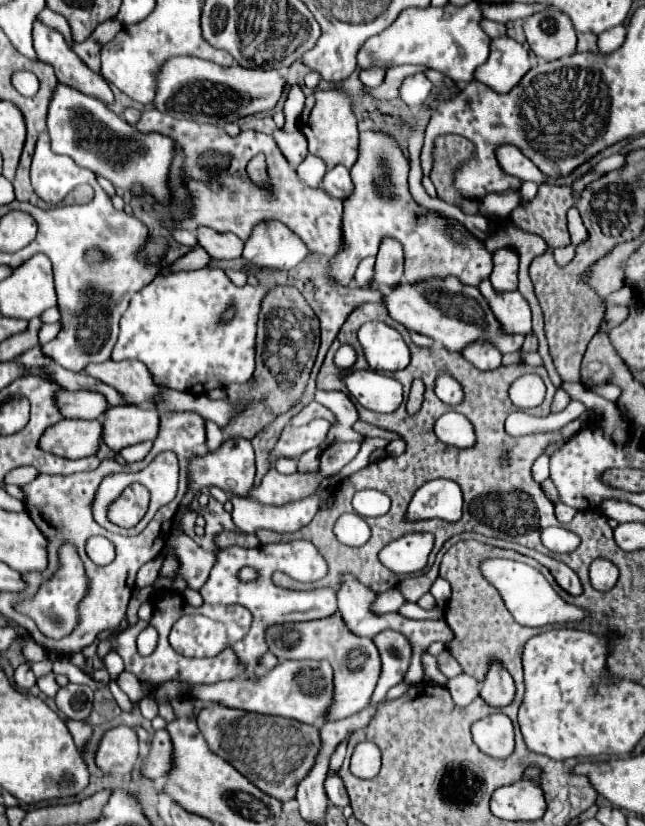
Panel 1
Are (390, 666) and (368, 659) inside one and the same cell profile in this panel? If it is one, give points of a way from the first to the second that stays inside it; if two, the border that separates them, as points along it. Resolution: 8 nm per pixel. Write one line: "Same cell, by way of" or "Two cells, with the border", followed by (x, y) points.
Two cells, with the border (366, 708), (373, 691), (376, 689), (381, 672), (380, 653), (377, 651), (377, 646), (373, 643), (372, 638)

